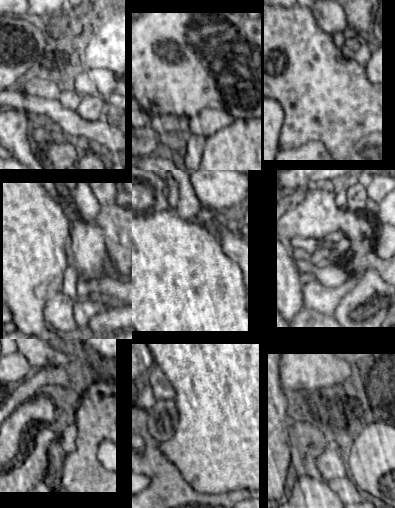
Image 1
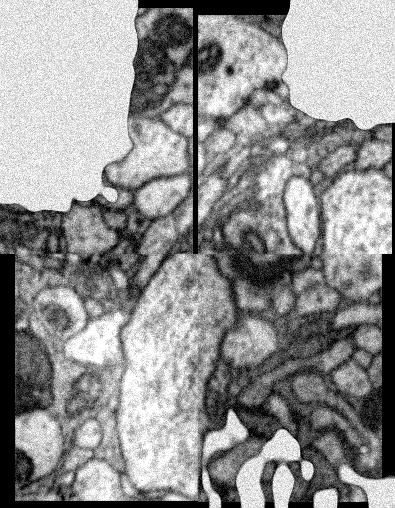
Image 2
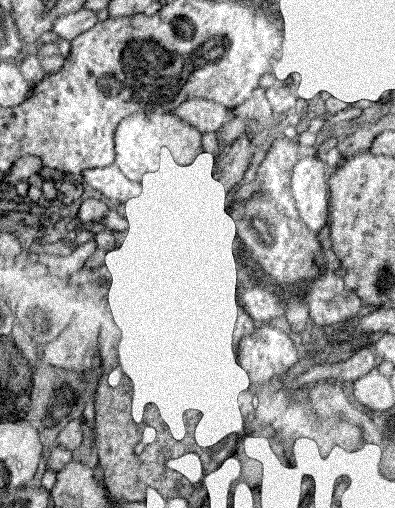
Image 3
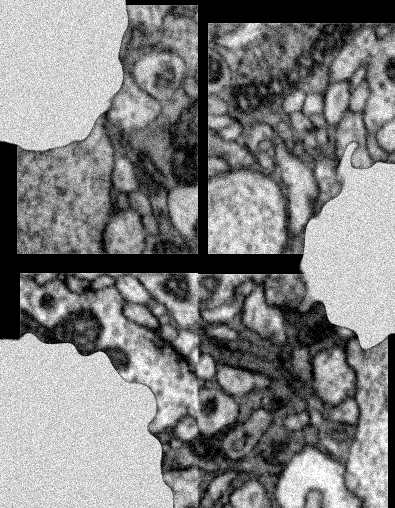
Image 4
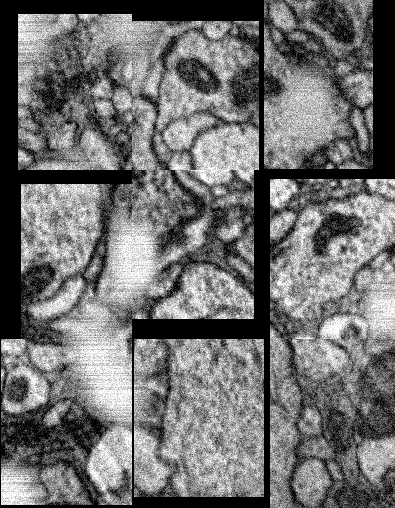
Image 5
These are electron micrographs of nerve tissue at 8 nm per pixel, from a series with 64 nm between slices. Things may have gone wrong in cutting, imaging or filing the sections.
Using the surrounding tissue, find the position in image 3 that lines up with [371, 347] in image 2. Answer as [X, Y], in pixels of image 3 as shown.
[391, 356]

